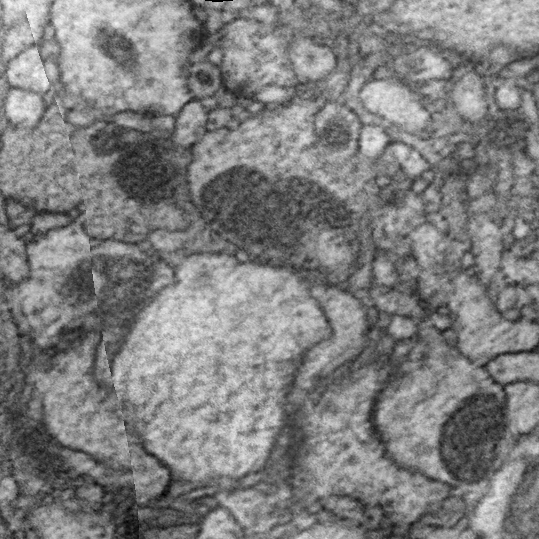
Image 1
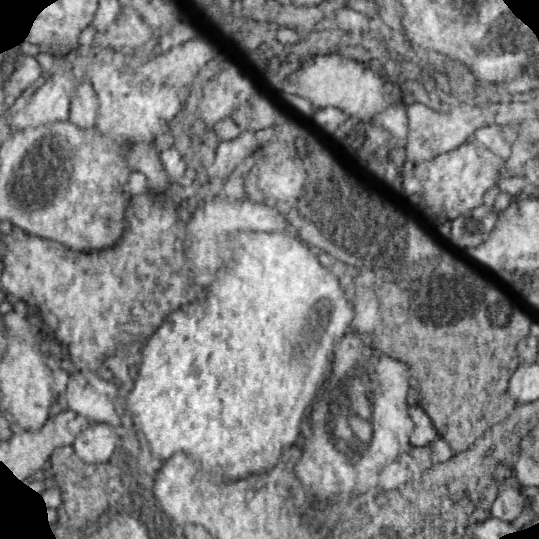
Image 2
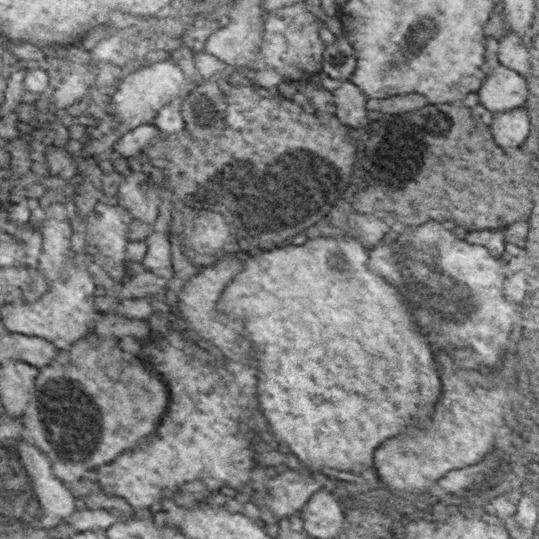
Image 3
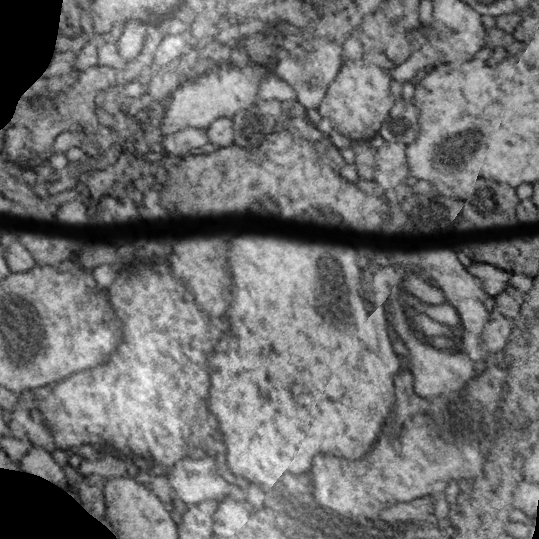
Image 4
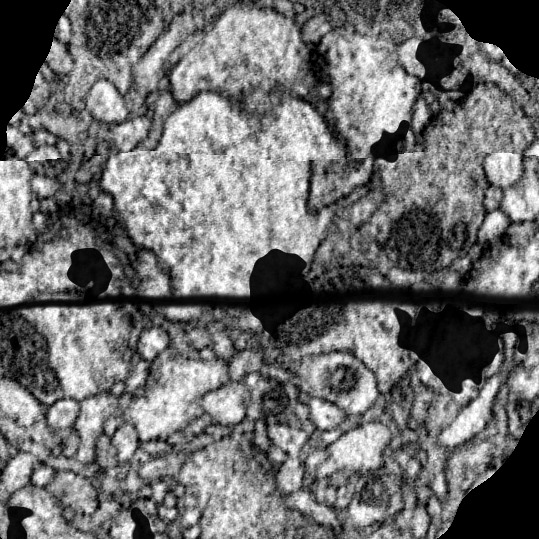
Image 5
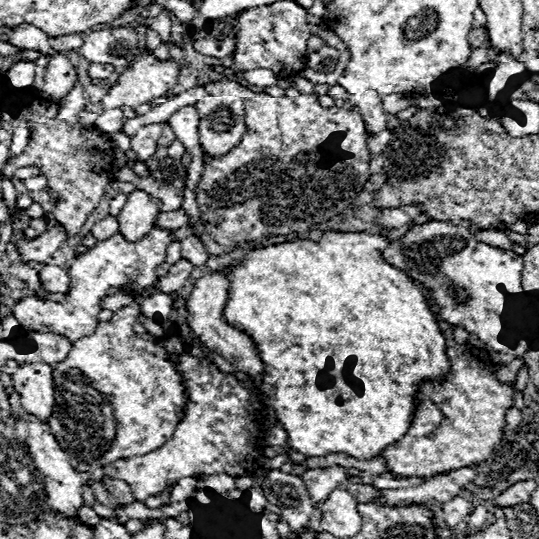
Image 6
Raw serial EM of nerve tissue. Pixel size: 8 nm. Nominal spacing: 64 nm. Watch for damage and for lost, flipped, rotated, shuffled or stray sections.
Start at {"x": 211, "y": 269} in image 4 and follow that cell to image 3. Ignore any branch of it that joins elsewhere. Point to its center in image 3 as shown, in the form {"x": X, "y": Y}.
{"x": 198, "y": 302}

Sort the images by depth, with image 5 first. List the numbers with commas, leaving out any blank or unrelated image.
5, 6, 1, 3, 2, 4

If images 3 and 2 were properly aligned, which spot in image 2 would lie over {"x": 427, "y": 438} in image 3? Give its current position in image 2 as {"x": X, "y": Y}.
{"x": 219, "y": 488}

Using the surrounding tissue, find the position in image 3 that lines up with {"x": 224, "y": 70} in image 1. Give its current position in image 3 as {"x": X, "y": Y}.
{"x": 318, "y": 52}

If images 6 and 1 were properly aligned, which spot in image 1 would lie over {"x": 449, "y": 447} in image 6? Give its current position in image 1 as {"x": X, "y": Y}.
{"x": 99, "y": 431}

